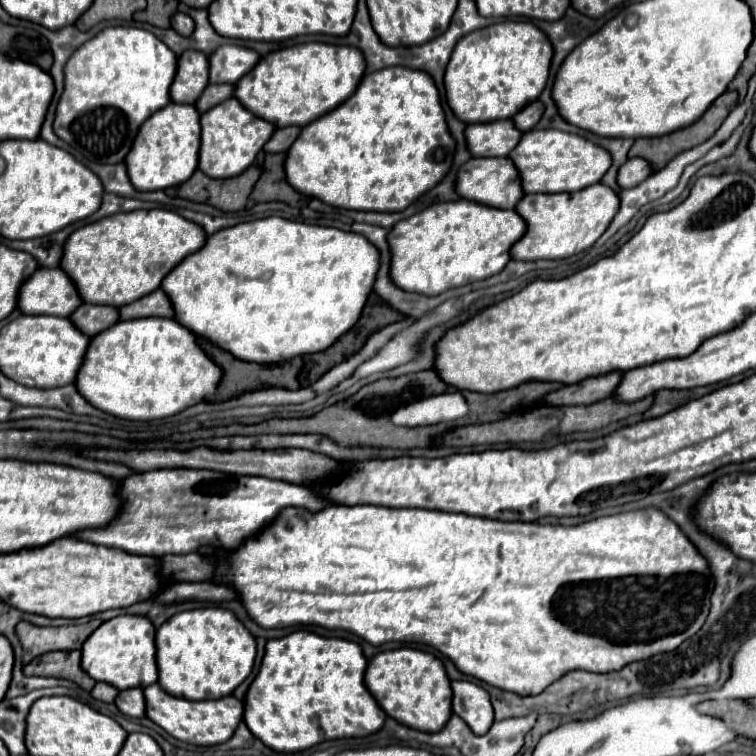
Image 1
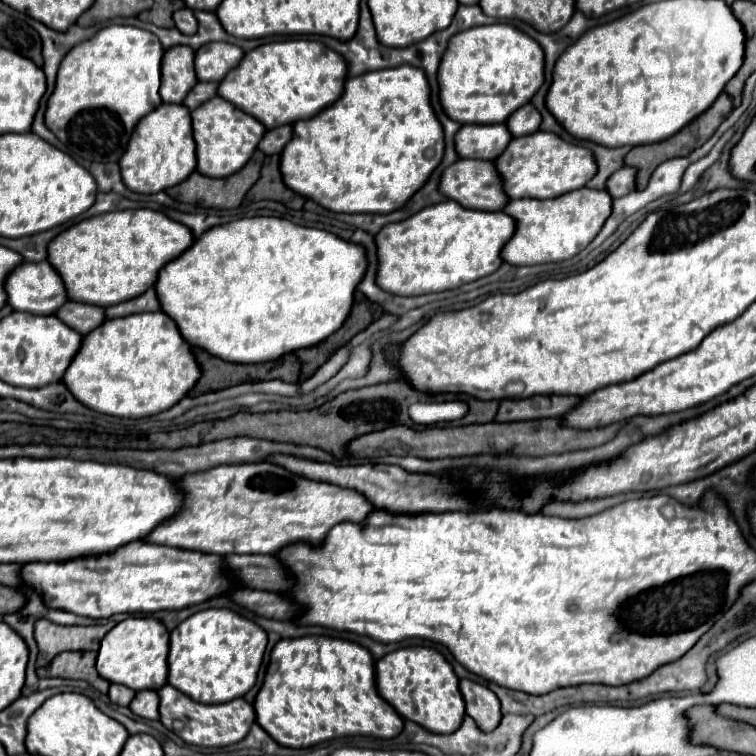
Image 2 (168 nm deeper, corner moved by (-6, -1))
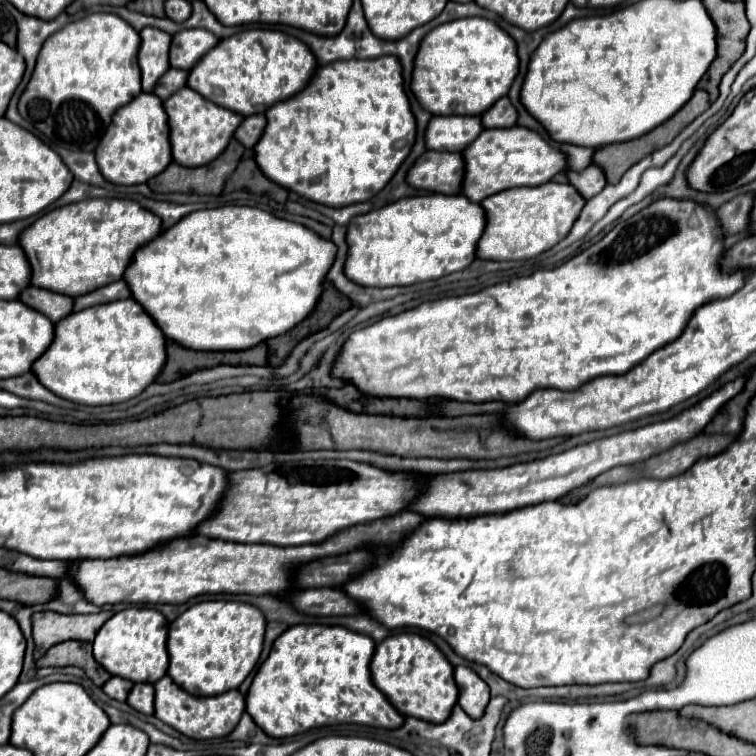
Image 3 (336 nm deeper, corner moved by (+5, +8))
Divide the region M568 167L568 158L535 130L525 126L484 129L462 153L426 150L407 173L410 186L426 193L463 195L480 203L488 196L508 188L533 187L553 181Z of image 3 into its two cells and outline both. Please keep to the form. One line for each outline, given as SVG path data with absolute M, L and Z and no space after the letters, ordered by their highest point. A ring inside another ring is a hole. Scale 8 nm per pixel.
M525 126L484 129L483 133L462 152L465 159L465 179L461 195L480 203L488 196L508 188L533 187L553 181L568 167L568 158L535 130Z
M426 150L406 176L407 183L426 193L459 195L465 179L462 153Z

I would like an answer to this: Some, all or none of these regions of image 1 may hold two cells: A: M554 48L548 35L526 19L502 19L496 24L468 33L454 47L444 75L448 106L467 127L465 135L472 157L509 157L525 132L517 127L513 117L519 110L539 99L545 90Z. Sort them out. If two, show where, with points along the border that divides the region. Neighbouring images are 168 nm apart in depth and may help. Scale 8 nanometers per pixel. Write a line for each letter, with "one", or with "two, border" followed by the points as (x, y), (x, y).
A: two, border (512, 119), (499, 118), (467, 125)

